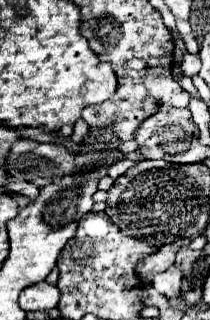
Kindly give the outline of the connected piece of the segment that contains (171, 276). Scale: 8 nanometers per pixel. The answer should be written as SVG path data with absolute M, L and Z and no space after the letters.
M172 266L166 272L156 274L152 280L152 286L166 298L178 298L182 292L180 282L182 282L182 272L176 266Z

